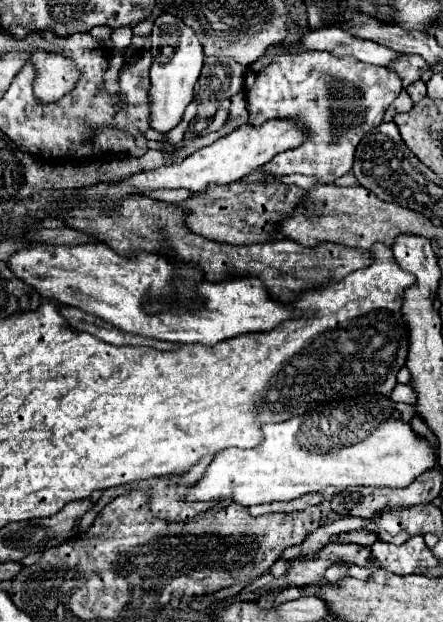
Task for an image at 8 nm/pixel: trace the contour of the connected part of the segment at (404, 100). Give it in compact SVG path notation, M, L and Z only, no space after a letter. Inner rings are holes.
M402 89L400 91L400 95L394 99L394 103L390 105L390 109L386 111L386 117L384 117L384 121L390 121L392 119L392 115L396 115L396 113L406 113L406 111L410 111L412 109L412 99L410 99L410 95L408 95L408 91L406 89Z

